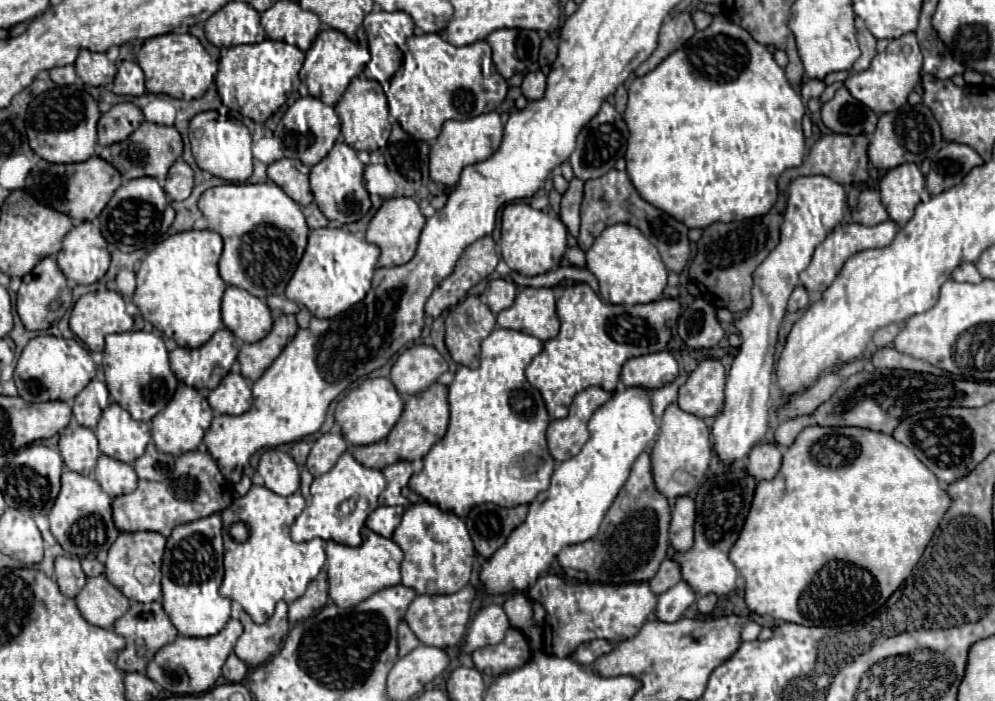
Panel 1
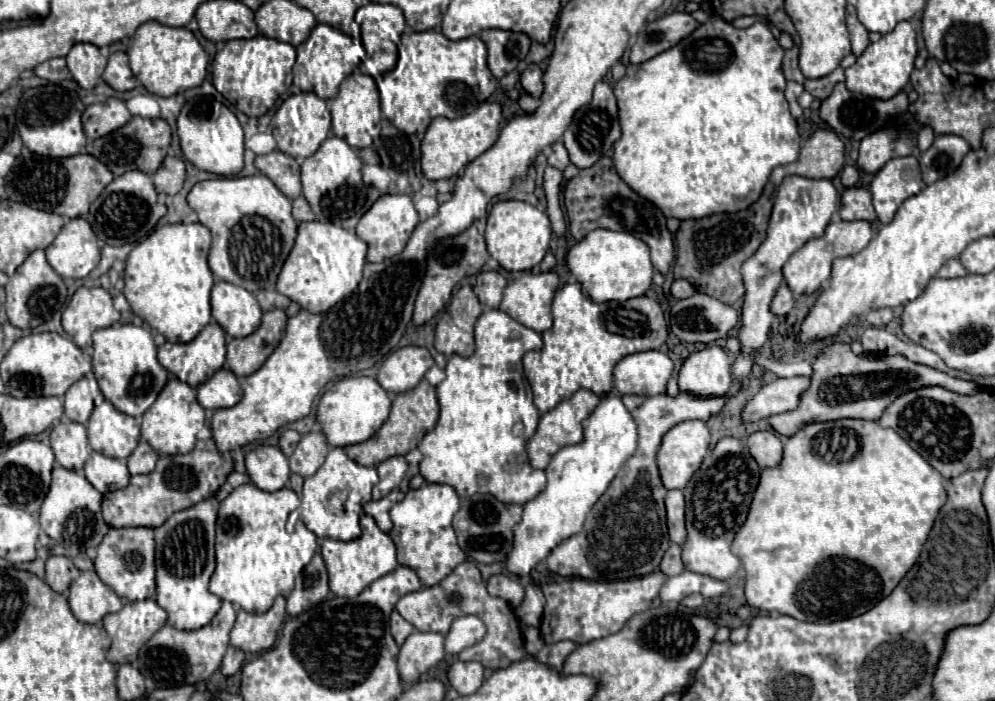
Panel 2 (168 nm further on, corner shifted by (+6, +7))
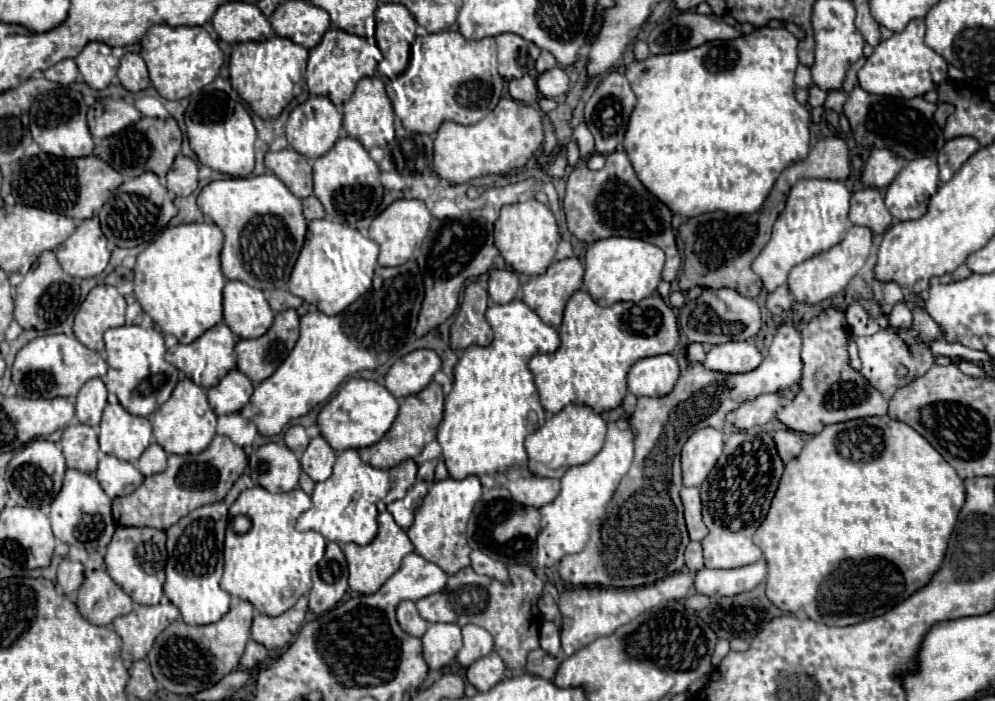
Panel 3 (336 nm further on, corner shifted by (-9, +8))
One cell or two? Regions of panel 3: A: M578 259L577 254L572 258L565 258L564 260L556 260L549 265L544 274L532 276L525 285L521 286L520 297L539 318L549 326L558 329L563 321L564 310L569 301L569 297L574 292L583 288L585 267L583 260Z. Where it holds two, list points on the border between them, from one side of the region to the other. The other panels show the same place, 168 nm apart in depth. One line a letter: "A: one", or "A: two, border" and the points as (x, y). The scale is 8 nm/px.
A: one

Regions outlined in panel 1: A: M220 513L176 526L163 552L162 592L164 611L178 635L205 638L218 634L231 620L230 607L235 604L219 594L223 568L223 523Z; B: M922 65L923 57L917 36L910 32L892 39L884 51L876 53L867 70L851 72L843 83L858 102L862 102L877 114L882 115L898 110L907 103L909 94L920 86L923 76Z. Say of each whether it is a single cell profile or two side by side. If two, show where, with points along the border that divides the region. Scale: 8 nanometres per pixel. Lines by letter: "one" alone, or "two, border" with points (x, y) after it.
A: one
B: one

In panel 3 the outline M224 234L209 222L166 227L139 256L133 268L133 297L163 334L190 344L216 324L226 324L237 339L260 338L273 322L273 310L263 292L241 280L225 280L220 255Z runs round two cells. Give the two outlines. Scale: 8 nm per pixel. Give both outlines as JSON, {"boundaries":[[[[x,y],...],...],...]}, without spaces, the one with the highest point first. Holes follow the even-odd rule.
{"boundaries":[[[[183,223],[166,227],[137,256],[133,297],[163,334],[175,336],[181,344],[190,344],[212,326],[224,323],[222,293],[227,280],[220,262],[223,243],[223,231],[215,223]]],[[[227,280],[222,293],[223,321],[237,339],[260,338],[267,333],[273,322],[273,310],[265,300],[263,292],[258,288],[247,285],[241,280]]]]}

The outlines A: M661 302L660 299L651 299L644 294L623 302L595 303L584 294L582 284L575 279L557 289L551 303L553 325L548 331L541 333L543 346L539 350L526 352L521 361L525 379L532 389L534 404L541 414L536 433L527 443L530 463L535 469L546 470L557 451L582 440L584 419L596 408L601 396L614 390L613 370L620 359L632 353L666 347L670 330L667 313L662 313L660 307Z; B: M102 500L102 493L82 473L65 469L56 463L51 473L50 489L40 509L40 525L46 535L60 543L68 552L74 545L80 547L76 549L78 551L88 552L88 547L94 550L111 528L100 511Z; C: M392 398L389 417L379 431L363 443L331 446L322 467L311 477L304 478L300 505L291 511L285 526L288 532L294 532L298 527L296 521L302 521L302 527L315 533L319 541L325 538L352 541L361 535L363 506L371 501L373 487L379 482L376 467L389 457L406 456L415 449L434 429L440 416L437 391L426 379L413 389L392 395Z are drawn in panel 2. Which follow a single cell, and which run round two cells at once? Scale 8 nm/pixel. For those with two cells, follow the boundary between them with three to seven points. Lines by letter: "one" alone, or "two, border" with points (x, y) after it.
A: two, border (600, 396), (587, 388), (579, 388), (568, 398), (560, 400), (552, 408), (541, 414)
B: one
C: two, border (343, 447), (343, 450), (359, 464), (375, 468)

